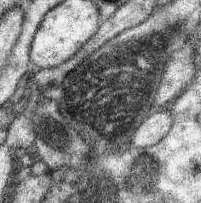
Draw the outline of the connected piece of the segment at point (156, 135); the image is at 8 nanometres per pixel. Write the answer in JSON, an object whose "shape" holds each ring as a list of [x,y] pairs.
{"shape":[[[169,107],[155,109],[155,113],[151,117],[147,117],[143,121],[143,125],[135,131],[133,135],[133,145],[135,147],[149,147],[159,143],[172,127],[172,116],[170,115]]]}

